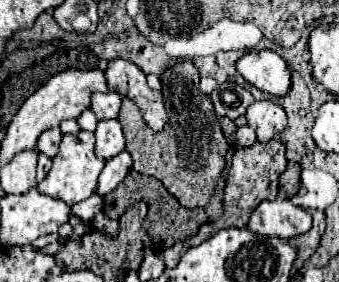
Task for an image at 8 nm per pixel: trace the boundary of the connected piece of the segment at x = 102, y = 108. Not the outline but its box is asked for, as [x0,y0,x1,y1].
[91,90,121,120]

